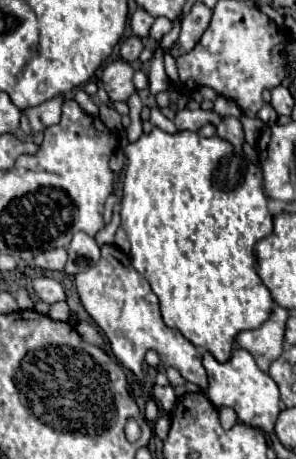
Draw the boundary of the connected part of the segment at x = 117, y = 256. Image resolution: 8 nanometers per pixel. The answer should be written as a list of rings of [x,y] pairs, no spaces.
[[[103,245],[101,259],[91,269],[79,273],[75,277],[75,285],[85,311],[107,335],[115,357],[121,365],[131,369],[137,380],[144,380],[143,359],[145,353],[153,349],[159,353],[163,365],[193,365],[193,373],[189,375],[195,375],[195,385],[207,391],[207,375],[201,365],[199,349],[187,341],[179,329],[167,327],[163,323],[159,313],[159,299],[151,291],[145,277],[131,265],[127,253],[123,253],[117,245]]]

